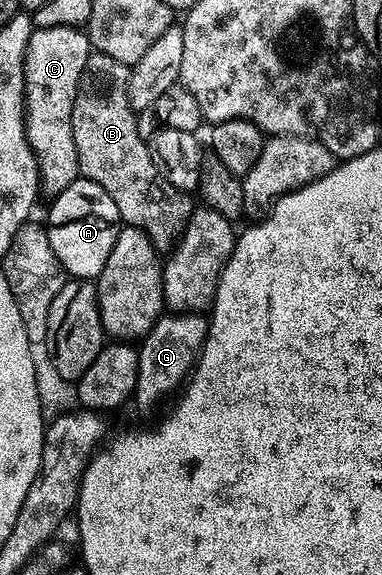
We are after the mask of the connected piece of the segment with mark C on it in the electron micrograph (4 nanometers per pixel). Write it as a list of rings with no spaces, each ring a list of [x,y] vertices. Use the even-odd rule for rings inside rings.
[[[78,26],[35,27],[25,45],[23,124],[27,126],[27,140],[39,166],[39,185],[42,194],[47,197],[65,193],[65,189],[80,178],[71,118],[81,73],[85,69],[85,61],[89,61],[92,54],[87,32]]]

